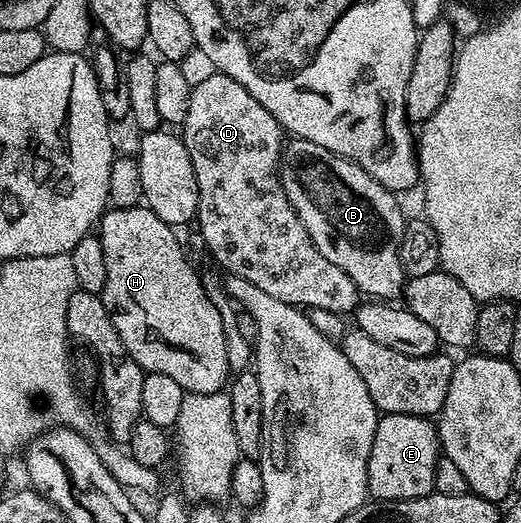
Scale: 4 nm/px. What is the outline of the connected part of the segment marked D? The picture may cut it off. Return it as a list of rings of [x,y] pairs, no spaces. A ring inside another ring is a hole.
[[[215,71],[213,78],[201,82],[201,86],[191,89],[189,114],[185,114],[181,125],[181,139],[185,150],[189,150],[189,158],[193,162],[193,174],[197,174],[197,194],[199,195],[197,225],[199,224],[199,232],[203,235],[204,246],[211,251],[216,262],[220,264],[218,267],[225,268],[224,271],[230,275],[245,278],[245,282],[253,282],[253,286],[265,290],[265,294],[270,294],[273,298],[281,298],[281,302],[286,304],[294,304],[304,310],[320,308],[321,310],[333,310],[340,314],[354,313],[361,303],[359,288],[353,282],[353,278],[349,278],[349,274],[345,274],[345,270],[333,266],[333,262],[329,262],[329,258],[325,258],[325,254],[321,254],[321,250],[317,250],[313,238],[309,238],[309,230],[305,230],[301,218],[293,210],[293,206],[279,181],[279,153],[283,151],[285,133],[280,128],[277,118],[273,118],[273,114],[269,114],[269,110],[265,110],[265,106],[261,106],[261,102],[257,102],[257,98],[253,98],[253,94],[249,94],[249,90],[245,90],[245,86],[241,86],[241,82],[233,82],[233,78],[229,78],[224,72]]]

